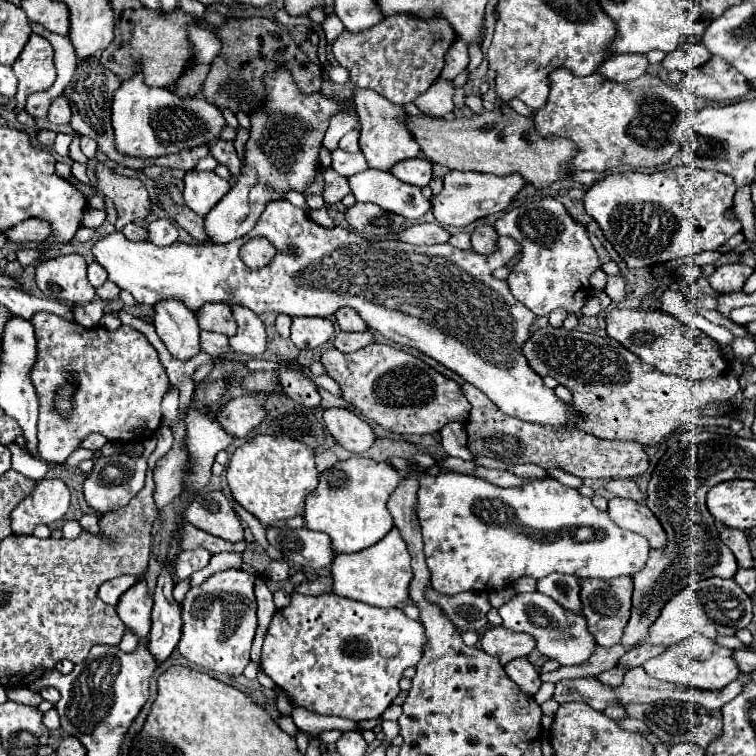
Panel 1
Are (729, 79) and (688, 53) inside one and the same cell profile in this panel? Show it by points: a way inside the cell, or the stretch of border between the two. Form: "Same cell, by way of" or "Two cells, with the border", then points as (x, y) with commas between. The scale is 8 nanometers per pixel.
Two cells, with the border (685, 74), (708, 63), (712, 59), (712, 55)

